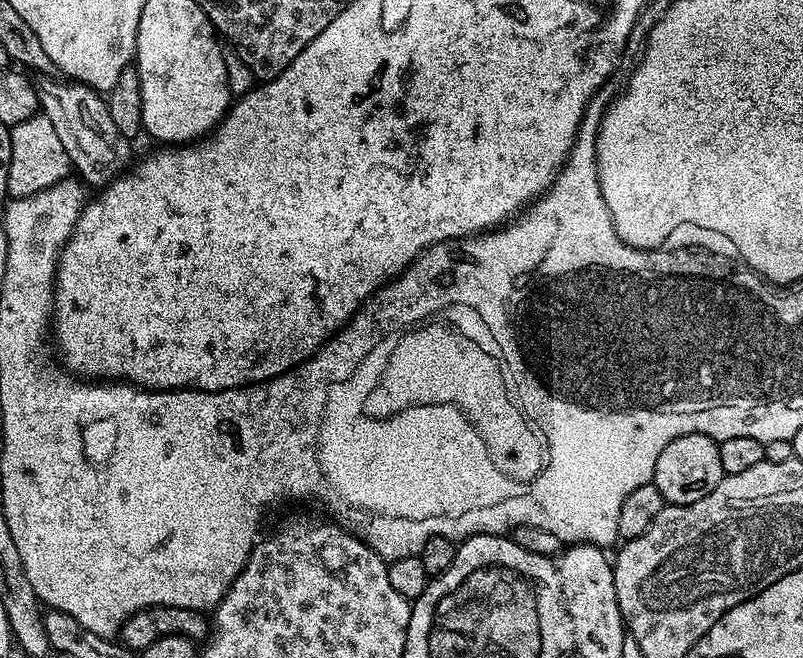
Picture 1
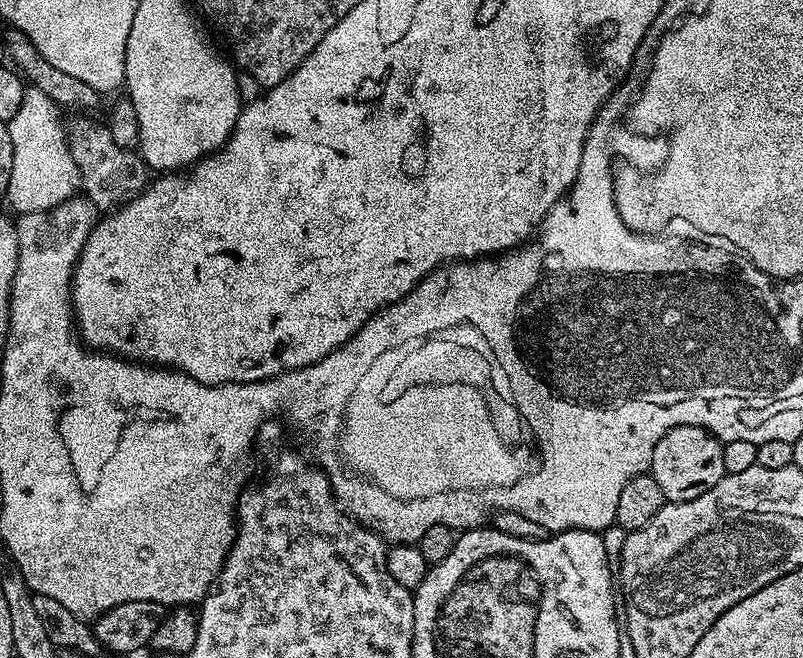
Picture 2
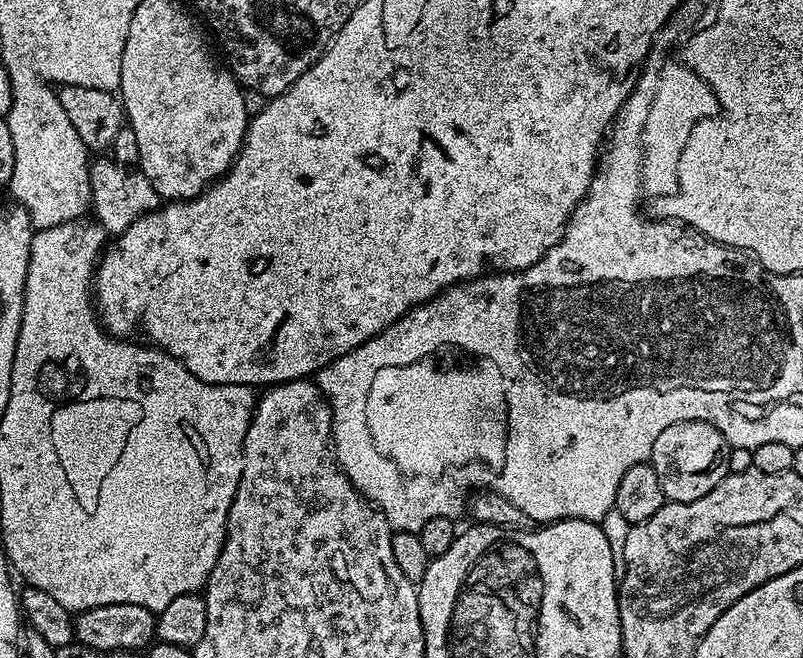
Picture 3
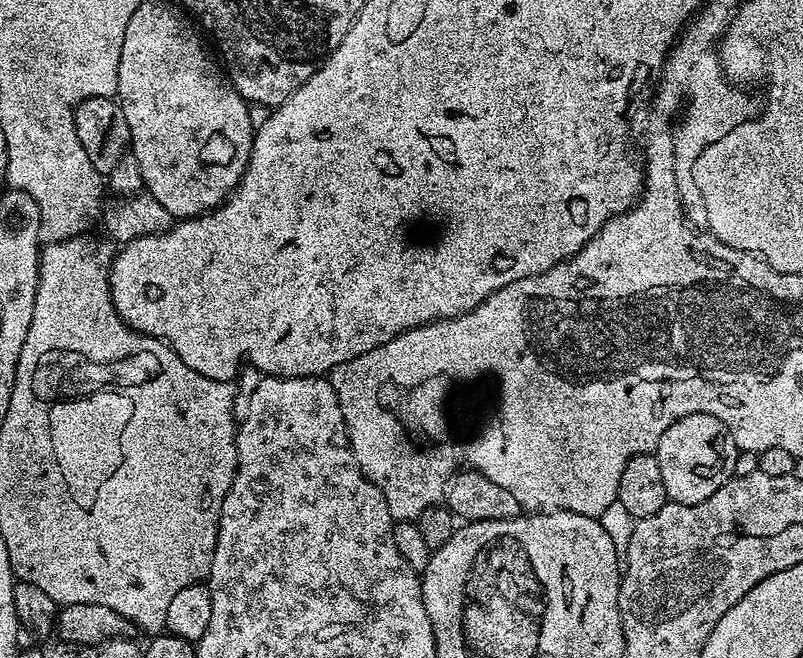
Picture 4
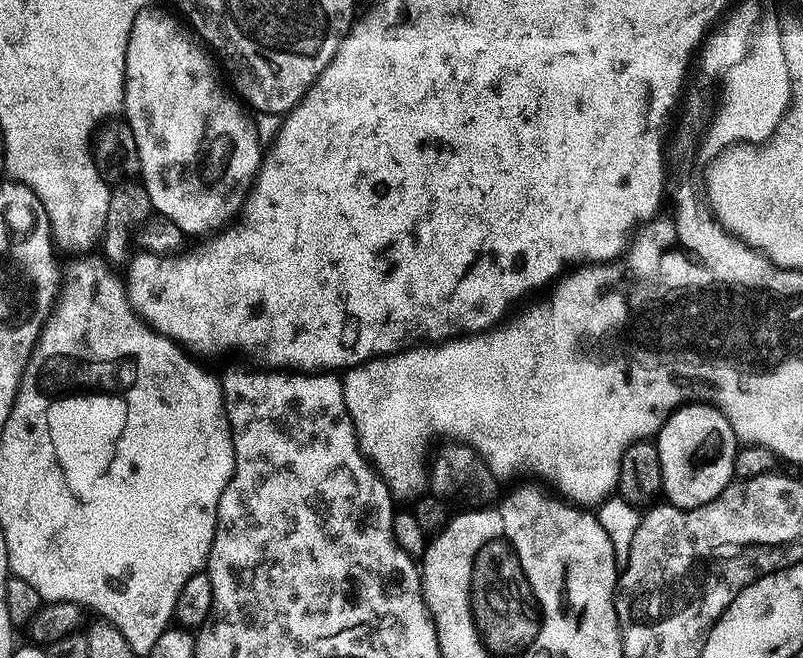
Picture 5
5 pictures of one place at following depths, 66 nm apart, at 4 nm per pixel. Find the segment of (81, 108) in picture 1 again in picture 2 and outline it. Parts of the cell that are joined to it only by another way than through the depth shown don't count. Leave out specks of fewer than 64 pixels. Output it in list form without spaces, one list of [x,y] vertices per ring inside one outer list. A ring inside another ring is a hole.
[[[103,123],[91,128],[84,124],[81,128],[71,129],[68,149],[72,152],[74,166],[78,166],[80,188],[90,203],[101,213],[107,214],[140,195],[150,183],[150,169],[144,157],[120,148]]]

